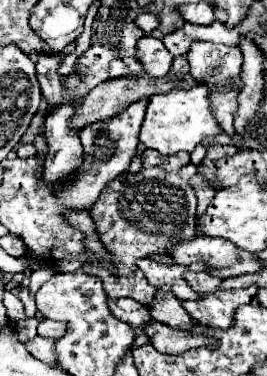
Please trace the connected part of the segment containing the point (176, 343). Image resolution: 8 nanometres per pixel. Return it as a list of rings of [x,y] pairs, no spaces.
[[[152,322],[144,332],[150,336],[150,342],[162,354],[182,354],[182,352],[186,352],[190,348],[198,348],[198,346],[214,346],[214,348],[218,346],[216,338],[212,338],[212,336],[164,326],[160,322]]]

